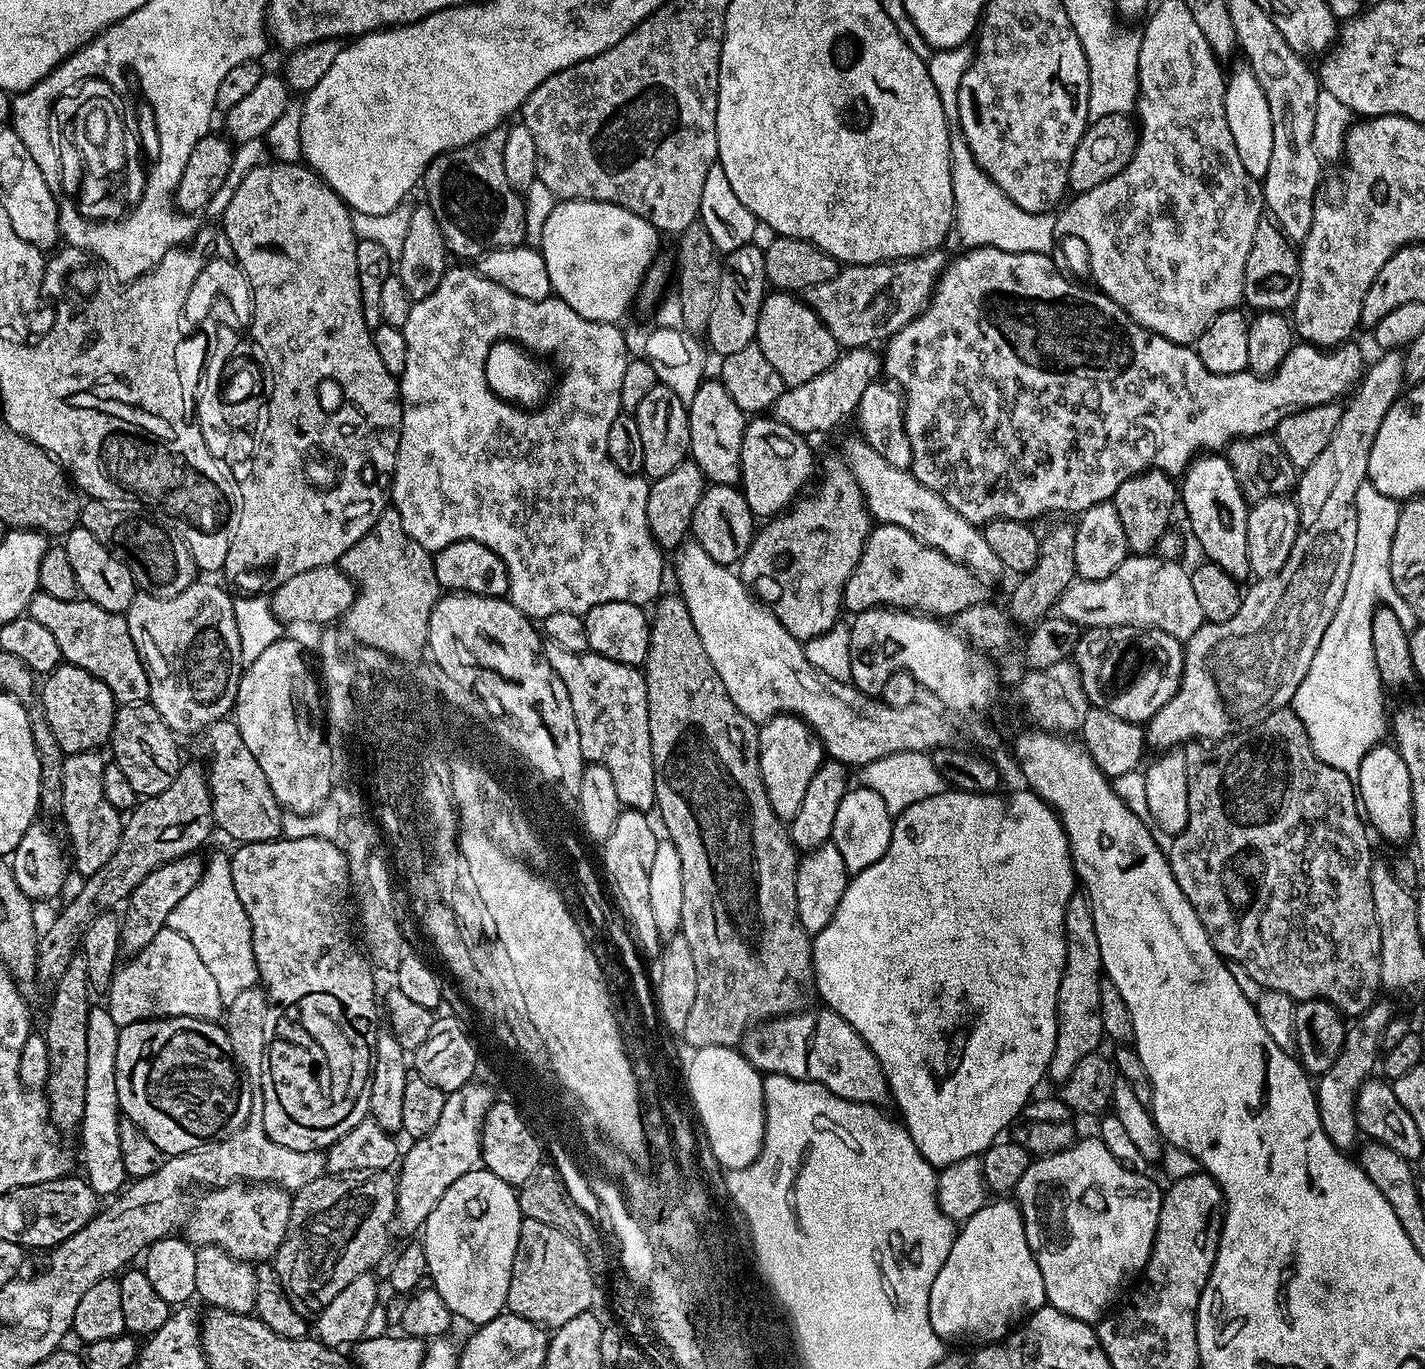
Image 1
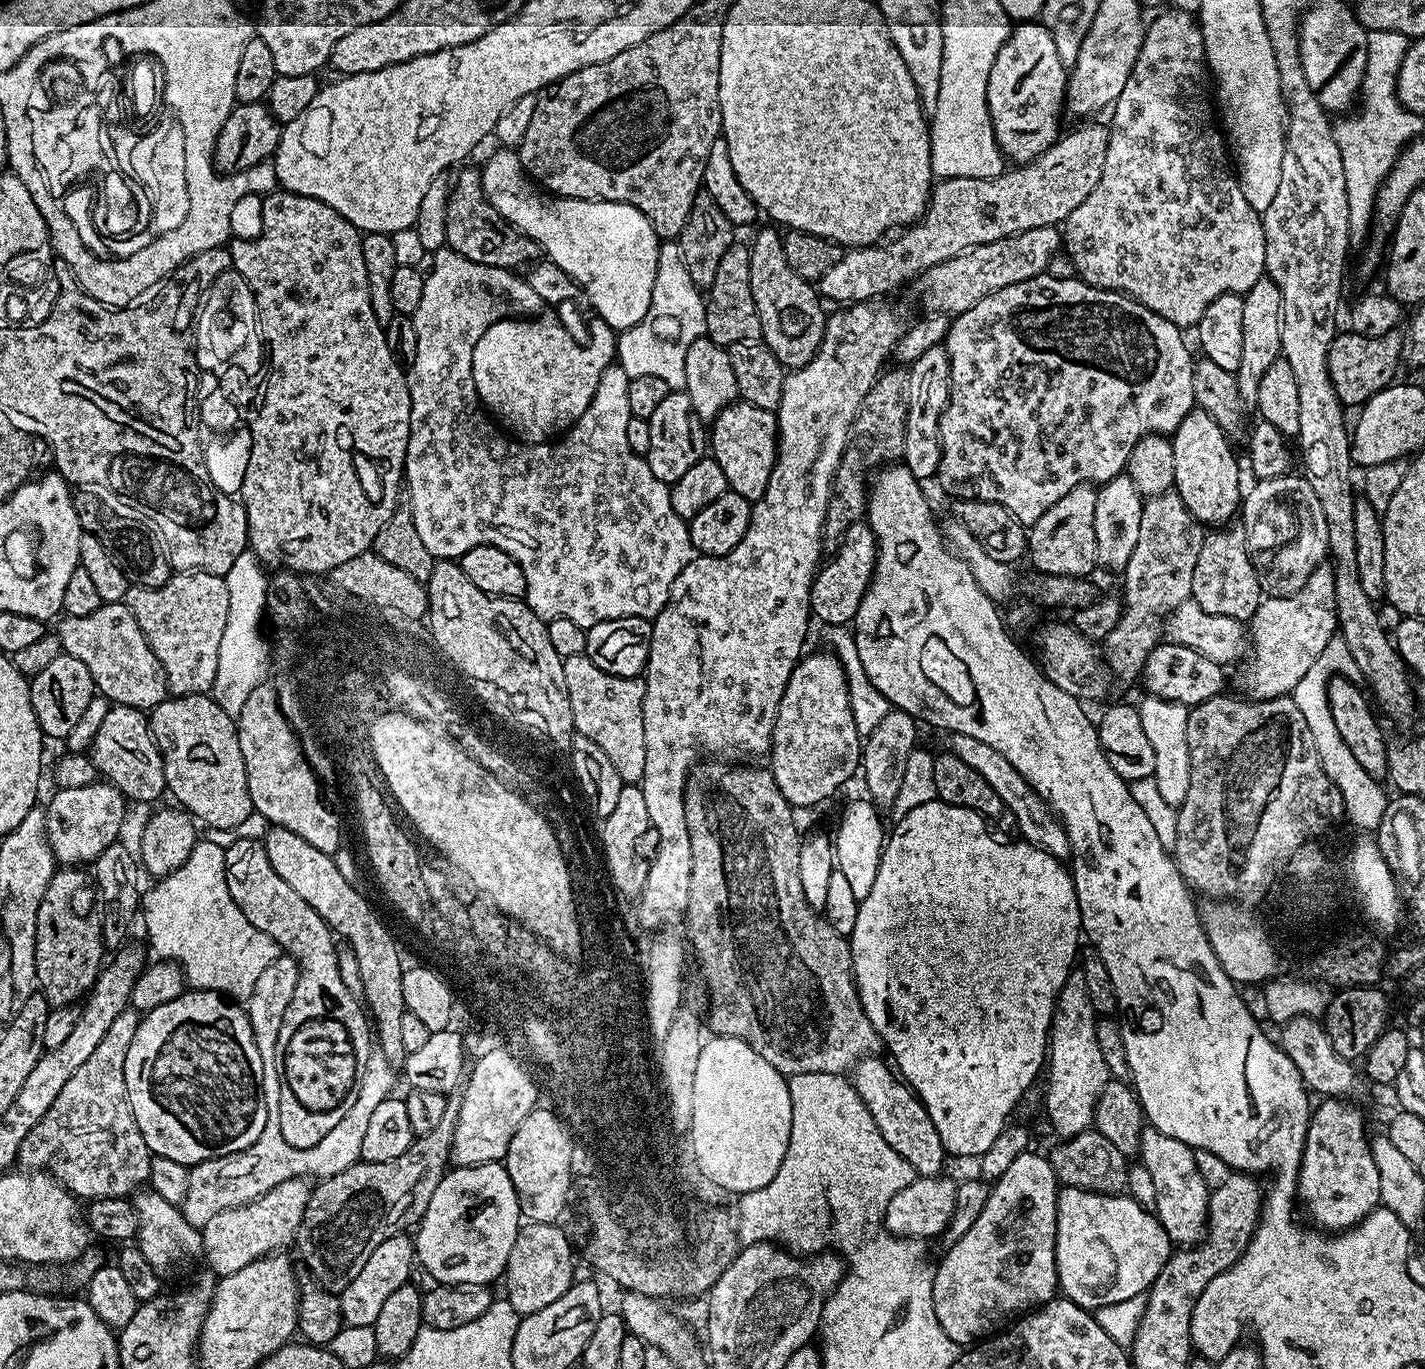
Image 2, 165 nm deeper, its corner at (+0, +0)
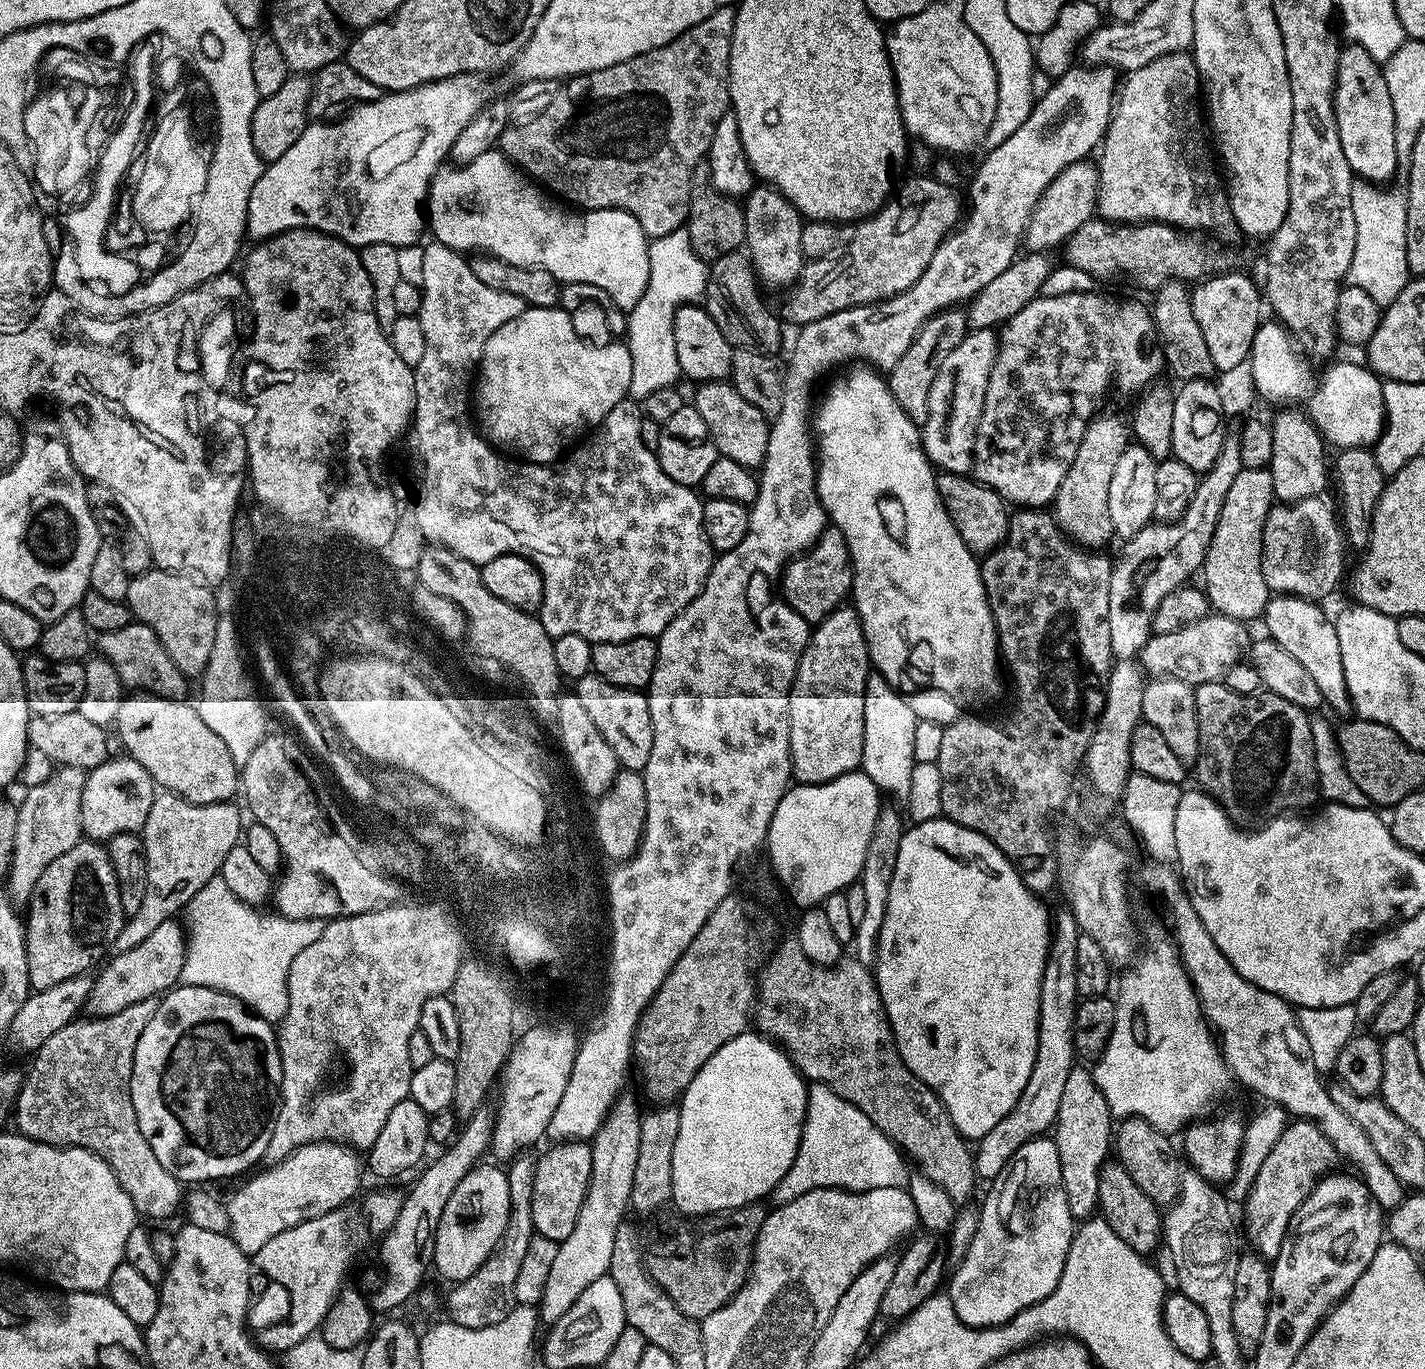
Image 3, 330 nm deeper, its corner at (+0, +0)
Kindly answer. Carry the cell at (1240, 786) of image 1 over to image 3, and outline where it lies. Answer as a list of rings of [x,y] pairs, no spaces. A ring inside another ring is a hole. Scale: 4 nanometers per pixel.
[[[1217,682],[1215,684],[1197,684],[1196,690],[1196,717],[1198,718],[1198,742],[1200,749],[1194,761],[1196,767],[1196,776],[1200,779],[1199,787],[1207,792],[1213,800],[1219,802],[1224,813],[1232,820],[1237,828],[1245,830],[1255,830],[1270,820],[1276,819],[1291,813],[1293,810],[1308,810],[1312,803],[1315,802],[1316,796],[1321,795],[1320,779],[1318,778],[1318,770],[1316,769],[1316,751],[1314,750],[1314,738],[1312,733],[1314,725],[1308,721],[1309,713],[1305,709],[1294,706],[1294,702],[1286,702],[1286,698],[1278,698],[1272,692],[1261,690],[1254,694],[1238,694],[1234,690],[1228,688],[1227,683]]]

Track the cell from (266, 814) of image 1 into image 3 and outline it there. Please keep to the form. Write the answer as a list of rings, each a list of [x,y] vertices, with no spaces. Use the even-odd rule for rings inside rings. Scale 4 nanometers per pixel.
[[[128,694],[120,701],[118,706],[118,714],[114,718],[116,724],[116,732],[120,735],[120,744],[125,753],[131,756],[133,760],[137,760],[146,770],[146,774],[150,774],[150,778],[165,792],[172,792],[176,796],[186,798],[195,804],[223,804],[233,799],[232,795],[238,792],[238,766],[232,758],[230,758],[230,750],[226,750],[226,742],[222,742],[222,738],[218,738],[218,734],[214,734],[214,730],[210,730],[210,726],[206,726],[206,722],[202,722],[202,718],[196,713],[195,707],[191,703],[184,700],[171,700],[170,698],[162,698],[161,696],[153,696],[151,694]]]

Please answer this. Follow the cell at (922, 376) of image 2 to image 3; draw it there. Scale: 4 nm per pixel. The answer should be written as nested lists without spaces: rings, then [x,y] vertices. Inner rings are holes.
[[[991,328],[969,331],[962,342],[942,362],[938,374],[934,378],[934,386],[930,386],[930,410],[926,414],[926,422],[922,425],[924,453],[928,455],[933,469],[949,472],[959,476],[969,475],[972,471],[972,455],[976,449],[976,431],[982,418],[982,406],[986,398],[986,386],[990,382],[992,367],[998,351],[998,336]]]

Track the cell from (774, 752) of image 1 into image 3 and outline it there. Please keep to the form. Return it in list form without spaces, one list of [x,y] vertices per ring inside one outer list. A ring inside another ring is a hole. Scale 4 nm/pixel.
[[[855,607],[835,608],[811,629],[790,694],[792,775],[801,784],[824,784],[860,768],[864,695],[870,675],[868,643]]]

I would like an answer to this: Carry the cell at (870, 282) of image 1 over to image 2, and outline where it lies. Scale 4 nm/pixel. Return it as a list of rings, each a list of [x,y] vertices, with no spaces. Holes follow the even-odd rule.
[[[1059,227],[1026,230],[998,242],[974,246],[968,252],[958,254],[938,266],[930,266],[919,274],[914,286],[920,291],[920,300],[928,307],[929,313],[943,312],[955,318],[982,302],[982,298],[1006,286],[1014,286],[1014,282],[1026,282],[1035,276],[1045,275],[1049,271],[1048,263],[1061,248],[1062,232]]]

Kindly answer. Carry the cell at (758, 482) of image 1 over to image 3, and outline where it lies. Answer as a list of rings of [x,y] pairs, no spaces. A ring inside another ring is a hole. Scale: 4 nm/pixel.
[[[714,380],[699,385],[694,406],[702,414],[717,453],[738,462],[738,466],[756,470],[766,458],[770,422],[755,406],[750,406],[731,382]]]

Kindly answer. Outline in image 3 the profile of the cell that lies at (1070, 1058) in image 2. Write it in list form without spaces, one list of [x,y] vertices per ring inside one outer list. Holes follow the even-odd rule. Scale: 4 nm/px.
[[[1075,1066],[1069,1072],[1066,1086],[1063,1087],[1062,1102],[1059,1103],[1056,1123],[1054,1125],[1054,1141],[1058,1150],[1058,1162],[1062,1166],[1062,1186],[1066,1190],[1066,1202],[1070,1206],[1070,1214],[1077,1221],[1083,1222],[1097,1211],[1100,1199],[1098,1198],[1098,1182],[1100,1169],[1104,1167],[1110,1156],[1110,1149],[1114,1144],[1114,1117],[1108,1108],[1102,1090],[1098,1090],[1096,1079],[1086,1067]]]

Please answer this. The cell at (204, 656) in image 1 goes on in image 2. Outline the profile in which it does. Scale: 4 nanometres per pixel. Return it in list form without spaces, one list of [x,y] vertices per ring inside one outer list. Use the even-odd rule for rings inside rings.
[[[176,572],[157,588],[129,586],[122,603],[132,611],[158,662],[162,662],[169,693],[172,696],[207,693],[214,682],[214,674],[218,674],[218,646],[222,646],[222,630],[226,630],[226,614],[230,610],[230,594],[226,590],[224,578],[209,572]]]

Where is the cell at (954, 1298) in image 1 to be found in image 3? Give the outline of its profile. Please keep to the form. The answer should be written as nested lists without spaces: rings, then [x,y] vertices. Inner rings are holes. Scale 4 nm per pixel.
[[[1037,1137],[1022,1145],[1013,1154],[1002,1175],[991,1185],[992,1193],[980,1208],[978,1234],[966,1250],[966,1258],[951,1273],[946,1284],[946,1295],[967,1328],[998,1328],[1013,1320],[1022,1310],[1042,1302],[1056,1289],[1066,1266],[1066,1254],[1074,1235],[1074,1218],[1066,1202],[1066,1190],[1062,1186],[1062,1166],[1058,1162],[1058,1150],[1053,1139]]]

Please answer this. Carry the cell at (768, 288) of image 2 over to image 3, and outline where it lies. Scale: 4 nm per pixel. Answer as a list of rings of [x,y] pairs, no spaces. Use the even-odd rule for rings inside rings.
[[[771,186],[753,187],[752,193],[743,197],[742,207],[744,210],[744,244],[749,258],[752,259],[752,268],[756,271],[757,281],[765,289],[787,290],[791,288],[806,268],[806,261],[802,254],[802,230],[806,223],[805,217],[800,215],[800,211],[778,189]]]

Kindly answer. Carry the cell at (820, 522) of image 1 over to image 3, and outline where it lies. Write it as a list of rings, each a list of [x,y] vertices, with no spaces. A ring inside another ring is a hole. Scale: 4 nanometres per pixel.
[[[959,307],[949,308],[932,316],[918,330],[910,350],[898,358],[898,366],[894,366],[887,377],[888,389],[894,394],[898,406],[911,420],[922,426],[926,422],[926,414],[930,410],[930,386],[934,386],[934,378],[950,350],[958,346],[968,335],[970,327],[967,315]]]

